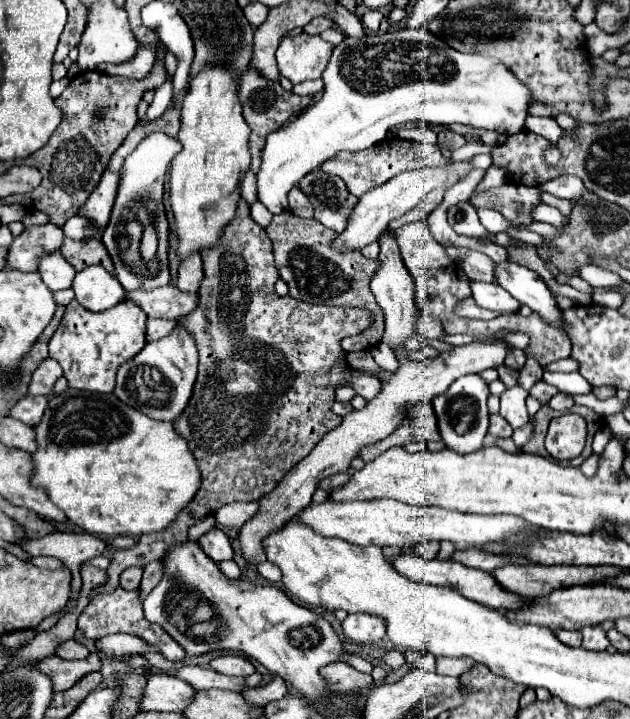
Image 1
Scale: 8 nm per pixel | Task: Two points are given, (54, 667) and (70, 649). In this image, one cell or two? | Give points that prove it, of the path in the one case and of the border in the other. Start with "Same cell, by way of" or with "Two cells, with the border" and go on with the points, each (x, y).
Two cells, with the border (55, 655), (58, 656), (58, 658), (63, 658), (64, 660), (73, 660), (87, 658), (89, 656), (89, 652)

